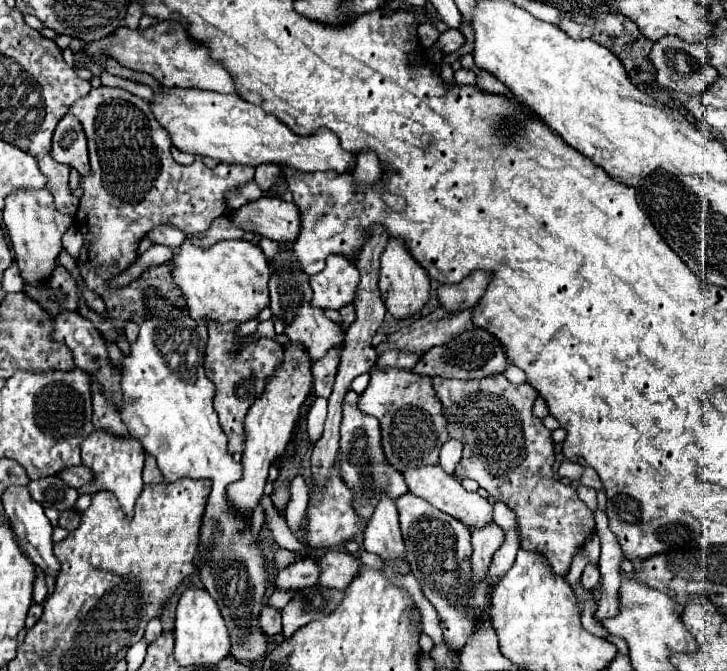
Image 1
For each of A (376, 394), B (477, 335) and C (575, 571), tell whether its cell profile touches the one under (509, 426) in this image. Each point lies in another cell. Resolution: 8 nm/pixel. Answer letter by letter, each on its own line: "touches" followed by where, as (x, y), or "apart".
A: touches (442, 408)
B: touches (466, 379)
C: touches (572, 560)

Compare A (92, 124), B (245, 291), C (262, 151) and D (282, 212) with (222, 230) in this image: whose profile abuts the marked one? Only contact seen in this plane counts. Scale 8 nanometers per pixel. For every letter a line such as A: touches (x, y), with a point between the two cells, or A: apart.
A: touches (208, 226)
B: touches (211, 245)
C: apart
D: touches (234, 224)

